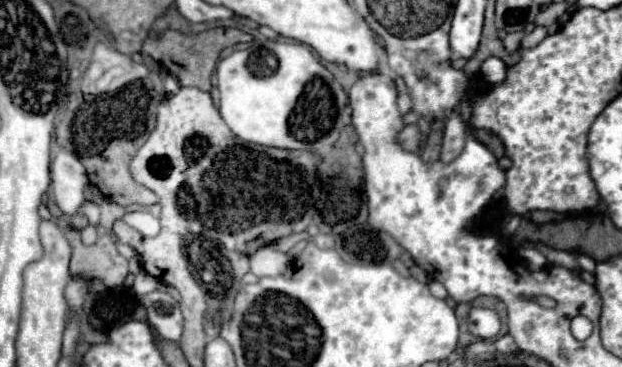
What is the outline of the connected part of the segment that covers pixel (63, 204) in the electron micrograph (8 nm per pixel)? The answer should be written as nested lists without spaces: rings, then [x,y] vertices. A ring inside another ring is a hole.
[[[61,149],[51,163],[51,191],[63,213],[73,215],[79,211],[87,183],[89,179],[77,153]]]

